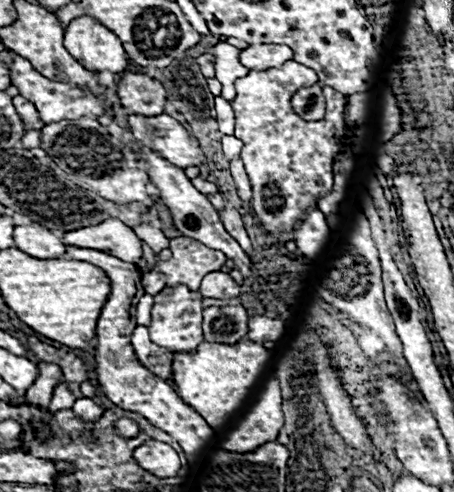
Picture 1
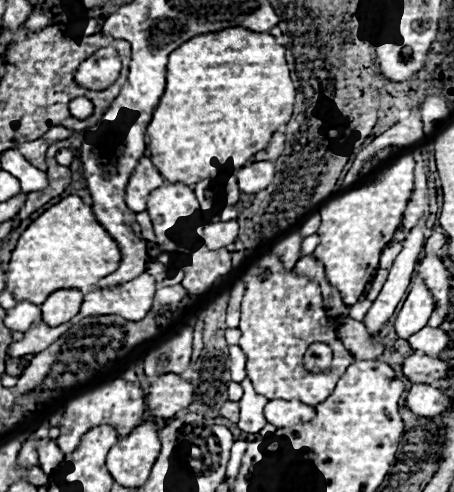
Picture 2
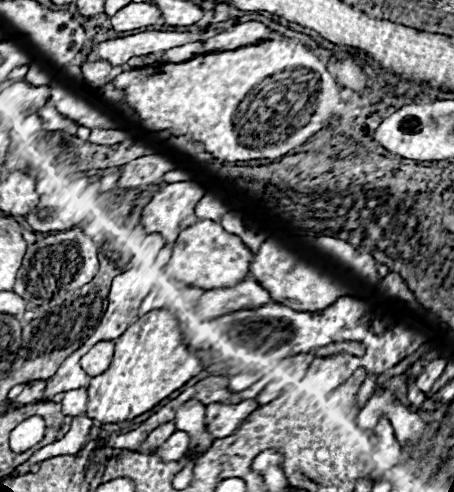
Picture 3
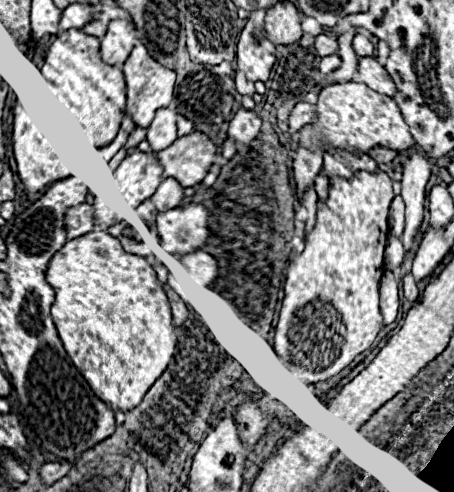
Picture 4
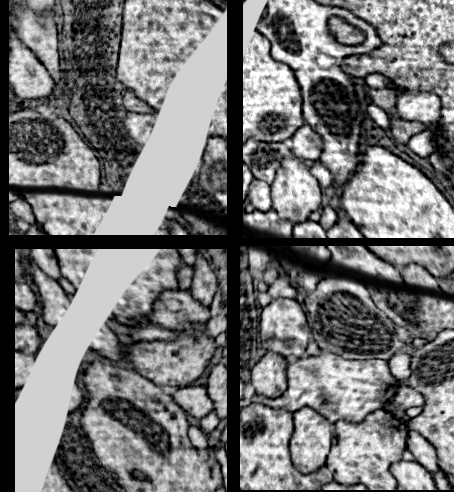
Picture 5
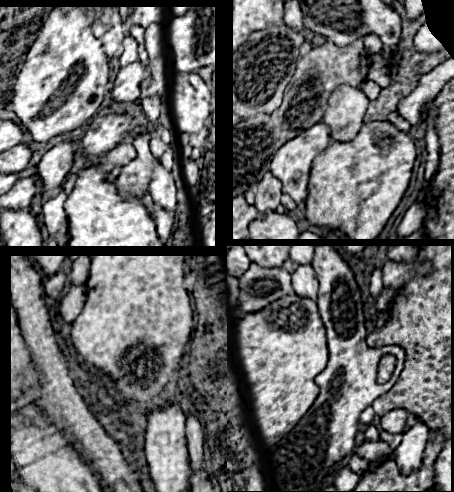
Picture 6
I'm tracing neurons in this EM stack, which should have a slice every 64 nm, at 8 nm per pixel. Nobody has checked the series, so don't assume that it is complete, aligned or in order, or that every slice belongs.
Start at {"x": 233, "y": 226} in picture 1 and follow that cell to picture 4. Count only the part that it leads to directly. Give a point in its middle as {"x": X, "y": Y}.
{"x": 243, "y": 128}

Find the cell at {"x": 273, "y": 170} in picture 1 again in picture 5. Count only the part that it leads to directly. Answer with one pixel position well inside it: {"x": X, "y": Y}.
{"x": 181, "y": 362}

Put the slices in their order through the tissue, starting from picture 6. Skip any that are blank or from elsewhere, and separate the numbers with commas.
6, 5, 4, 3, 2, 1

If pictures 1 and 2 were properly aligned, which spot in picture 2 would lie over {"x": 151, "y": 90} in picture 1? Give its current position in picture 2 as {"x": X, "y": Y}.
{"x": 175, "y": 395}

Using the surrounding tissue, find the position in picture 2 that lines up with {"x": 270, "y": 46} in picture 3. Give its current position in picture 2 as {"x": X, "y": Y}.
{"x": 412, "y": 188}

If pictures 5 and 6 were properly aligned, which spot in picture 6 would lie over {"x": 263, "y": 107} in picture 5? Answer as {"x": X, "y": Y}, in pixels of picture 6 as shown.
{"x": 289, "y": 338}

